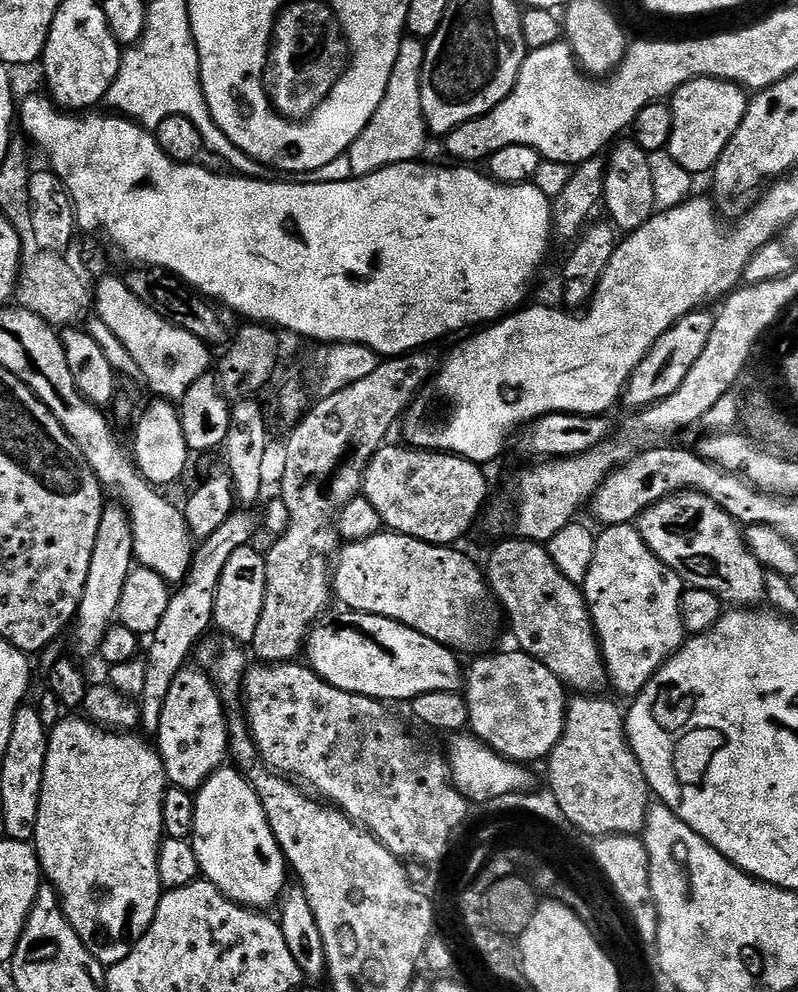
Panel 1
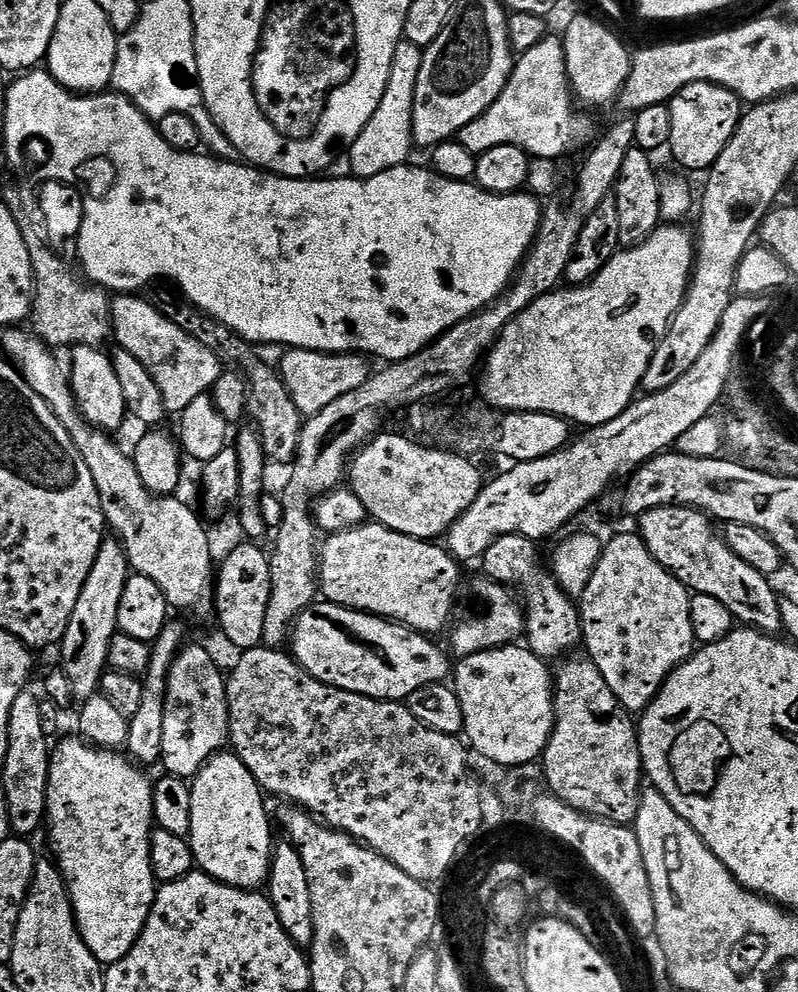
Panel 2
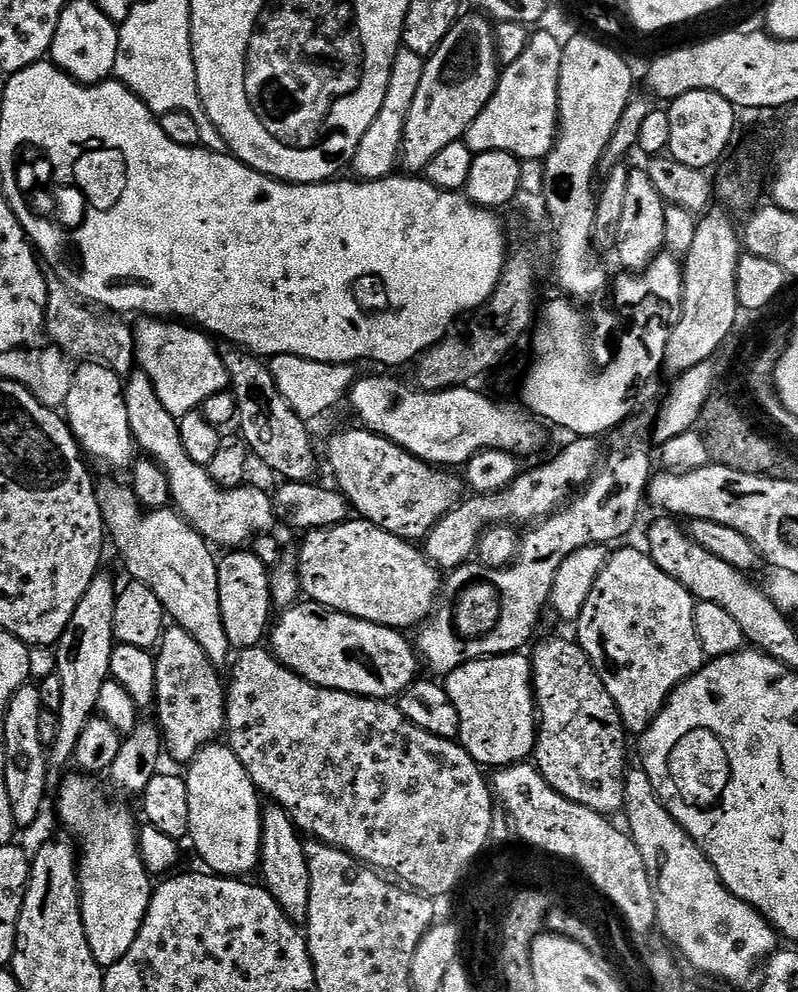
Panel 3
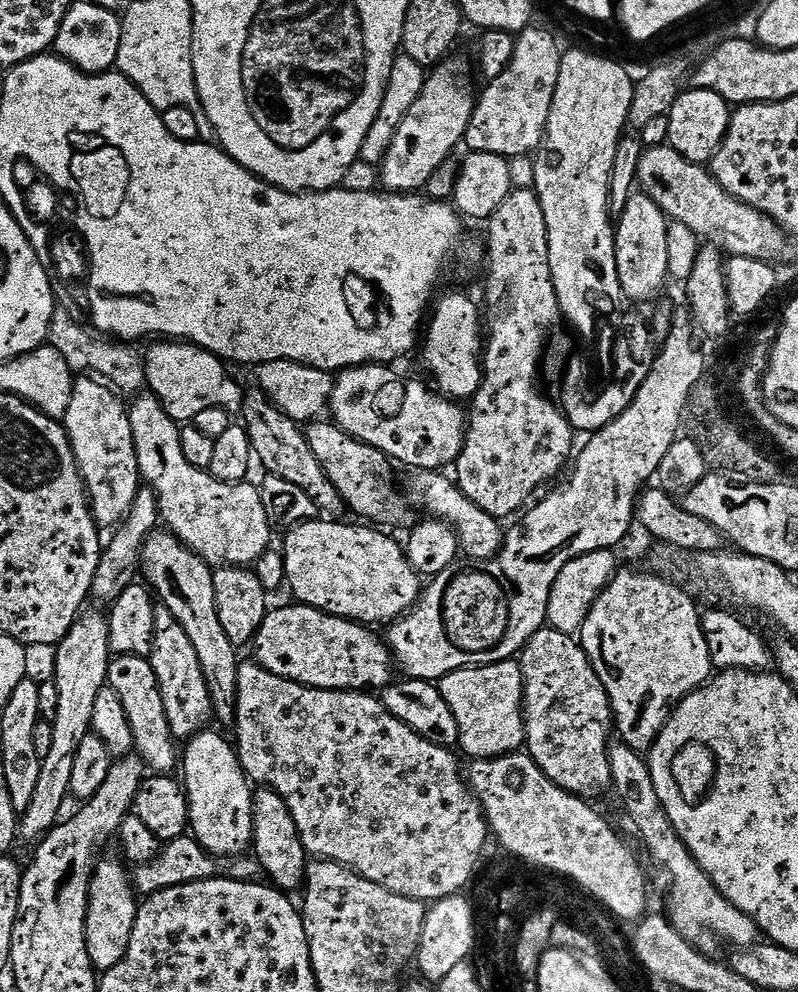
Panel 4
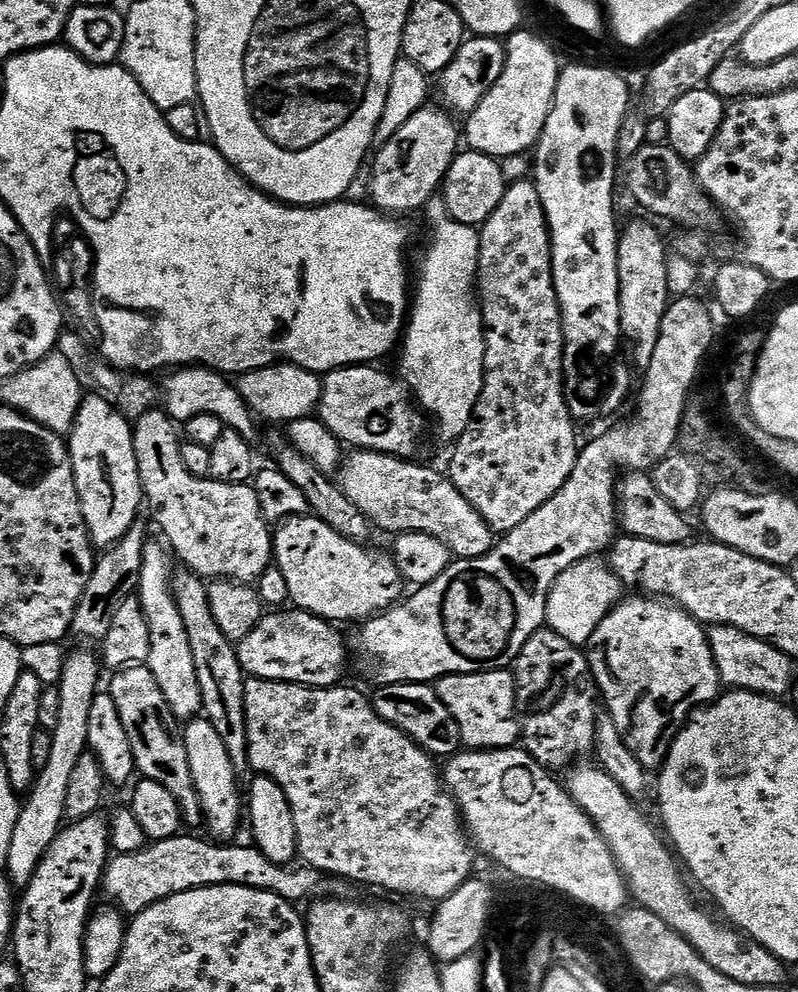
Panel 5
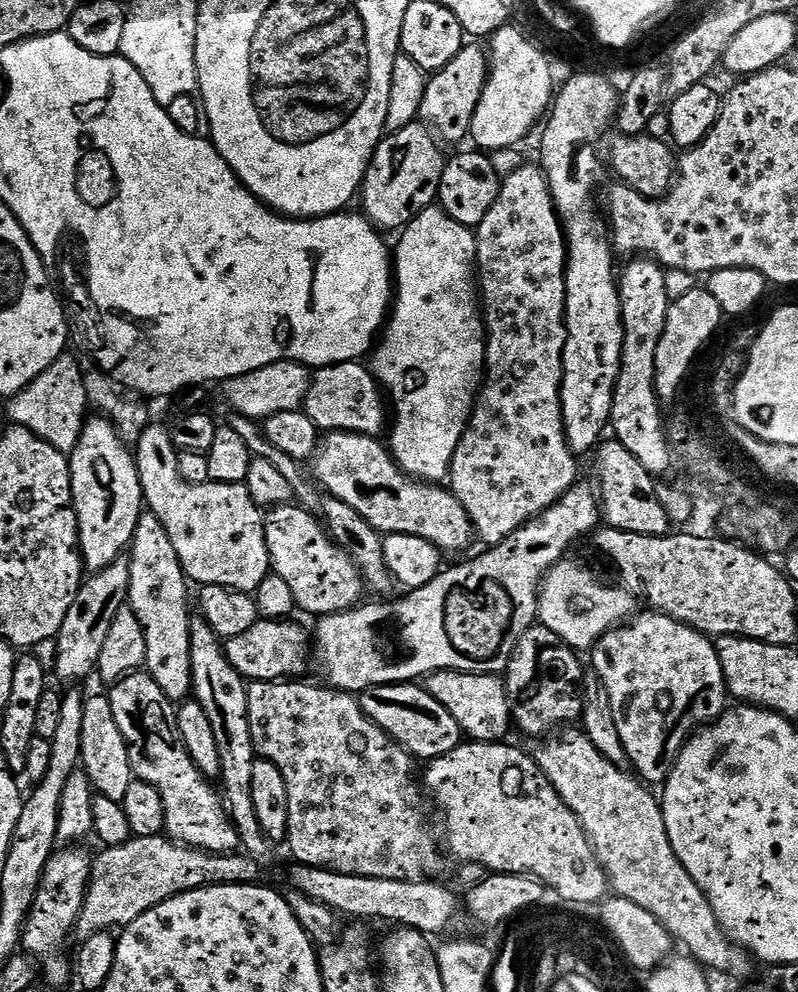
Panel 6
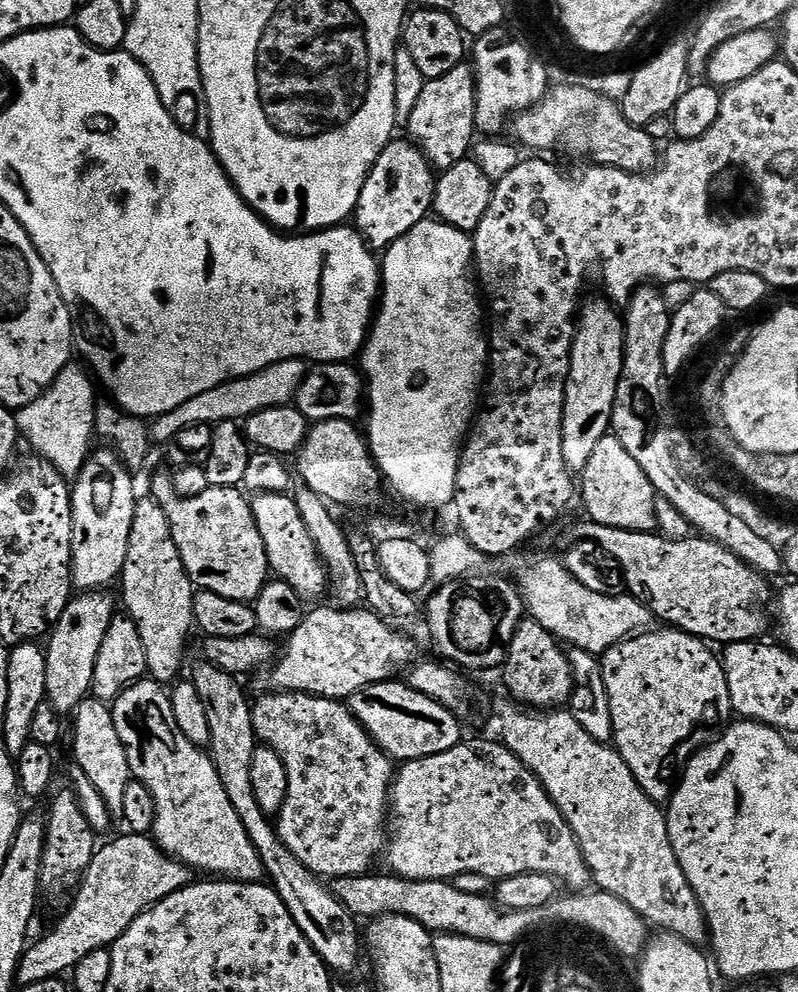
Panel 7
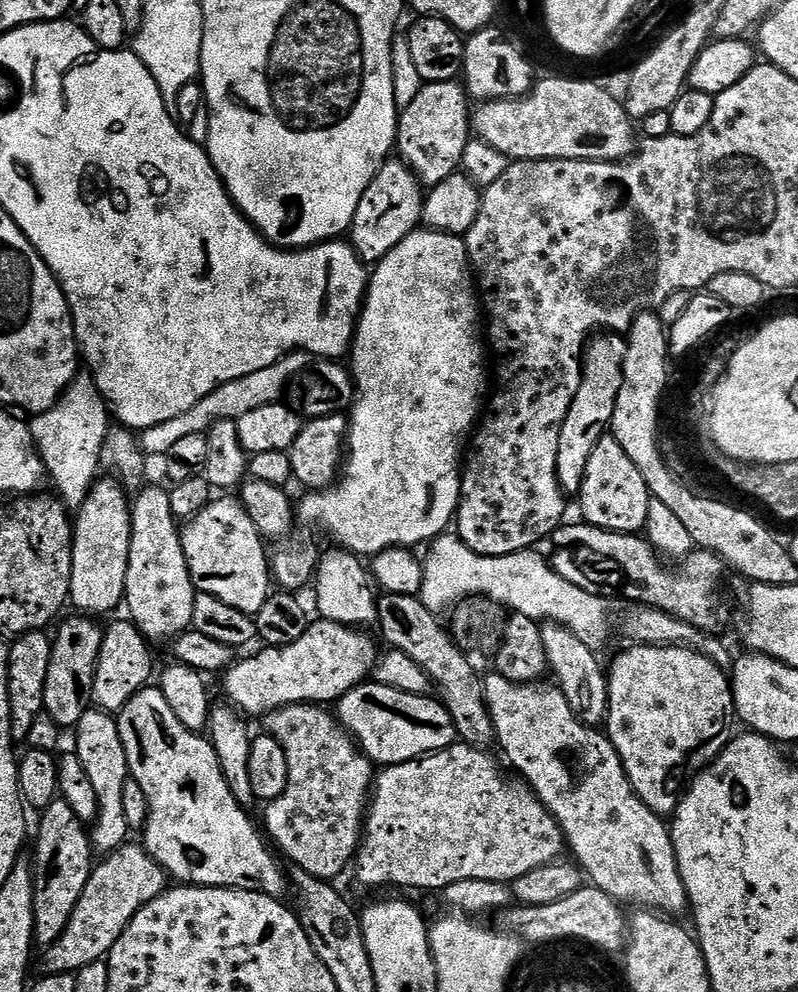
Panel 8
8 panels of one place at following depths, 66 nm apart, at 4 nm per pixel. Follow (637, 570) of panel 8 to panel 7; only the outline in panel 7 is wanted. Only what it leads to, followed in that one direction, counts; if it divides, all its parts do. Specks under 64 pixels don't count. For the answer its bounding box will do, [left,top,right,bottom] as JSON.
[566,520,774,646]

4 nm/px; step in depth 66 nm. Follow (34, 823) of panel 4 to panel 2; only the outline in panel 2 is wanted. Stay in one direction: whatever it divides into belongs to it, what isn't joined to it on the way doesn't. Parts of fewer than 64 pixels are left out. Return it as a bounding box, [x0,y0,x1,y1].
[58,538,129,702]

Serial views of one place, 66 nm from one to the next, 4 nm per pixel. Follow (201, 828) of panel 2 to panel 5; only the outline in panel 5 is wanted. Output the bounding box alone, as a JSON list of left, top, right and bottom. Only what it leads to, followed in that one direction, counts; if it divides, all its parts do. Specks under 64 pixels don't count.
[182,718,242,842]

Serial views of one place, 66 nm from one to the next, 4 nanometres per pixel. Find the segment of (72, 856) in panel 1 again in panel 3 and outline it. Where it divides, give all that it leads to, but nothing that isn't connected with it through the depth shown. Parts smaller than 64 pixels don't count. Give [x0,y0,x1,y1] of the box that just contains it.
[56,775,154,966]

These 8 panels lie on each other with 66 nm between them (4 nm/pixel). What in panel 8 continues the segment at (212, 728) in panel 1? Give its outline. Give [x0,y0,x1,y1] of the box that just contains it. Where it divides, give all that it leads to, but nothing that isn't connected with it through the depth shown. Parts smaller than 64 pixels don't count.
[123,486,197,642]

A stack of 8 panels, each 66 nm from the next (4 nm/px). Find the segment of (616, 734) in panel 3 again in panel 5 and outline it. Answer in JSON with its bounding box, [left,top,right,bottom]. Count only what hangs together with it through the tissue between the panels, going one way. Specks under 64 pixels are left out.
[514,630,598,769]

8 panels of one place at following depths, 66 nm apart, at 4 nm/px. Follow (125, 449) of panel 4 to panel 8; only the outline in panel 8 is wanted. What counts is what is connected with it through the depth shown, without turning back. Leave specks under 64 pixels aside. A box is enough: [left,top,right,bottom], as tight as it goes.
[68,479,132,618]

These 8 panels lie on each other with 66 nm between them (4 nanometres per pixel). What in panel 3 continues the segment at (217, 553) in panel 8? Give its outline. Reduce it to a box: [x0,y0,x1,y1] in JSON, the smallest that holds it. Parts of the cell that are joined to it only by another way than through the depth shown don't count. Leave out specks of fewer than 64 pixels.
[123,370,278,550]

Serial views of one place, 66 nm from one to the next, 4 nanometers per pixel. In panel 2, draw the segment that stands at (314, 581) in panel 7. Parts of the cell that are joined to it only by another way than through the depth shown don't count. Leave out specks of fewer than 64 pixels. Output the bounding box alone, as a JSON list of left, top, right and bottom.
[318,522,461,634]

